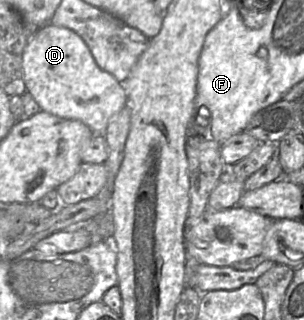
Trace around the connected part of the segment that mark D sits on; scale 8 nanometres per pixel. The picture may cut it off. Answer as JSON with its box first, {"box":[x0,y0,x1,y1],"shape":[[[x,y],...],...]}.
{"box":[22,23,127,134],"shape":[[[48,23],[38,29],[23,50],[22,72],[26,91],[41,110],[79,120],[94,134],[103,134],[109,120],[127,105],[125,86],[102,70],[84,40],[65,27]]]}

